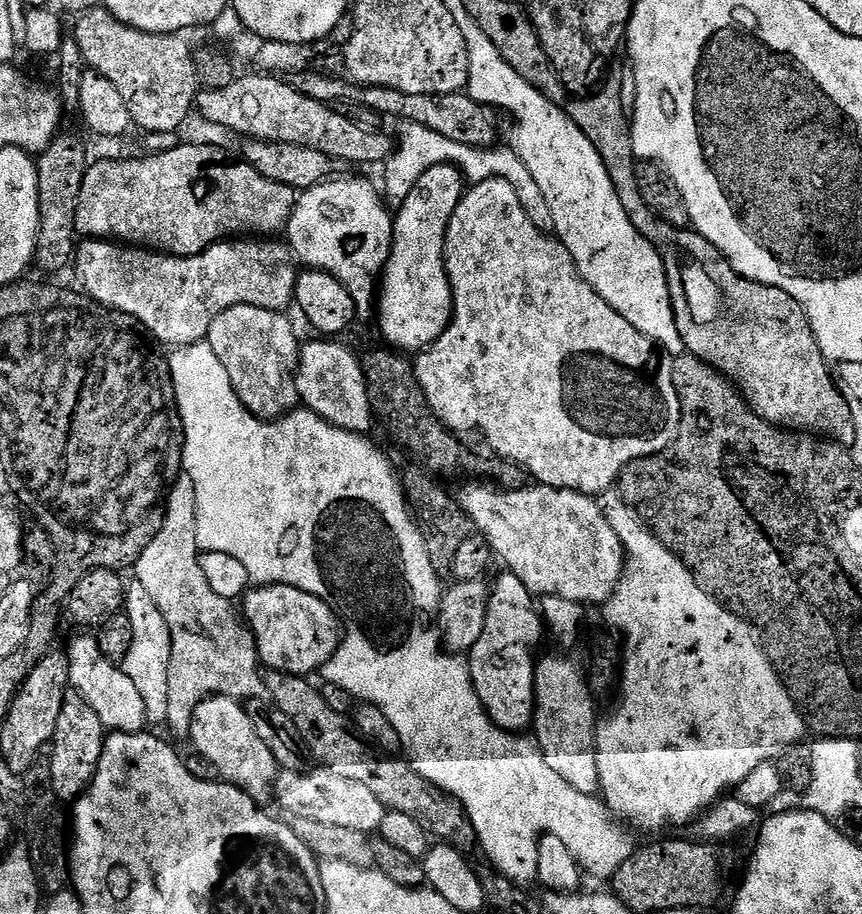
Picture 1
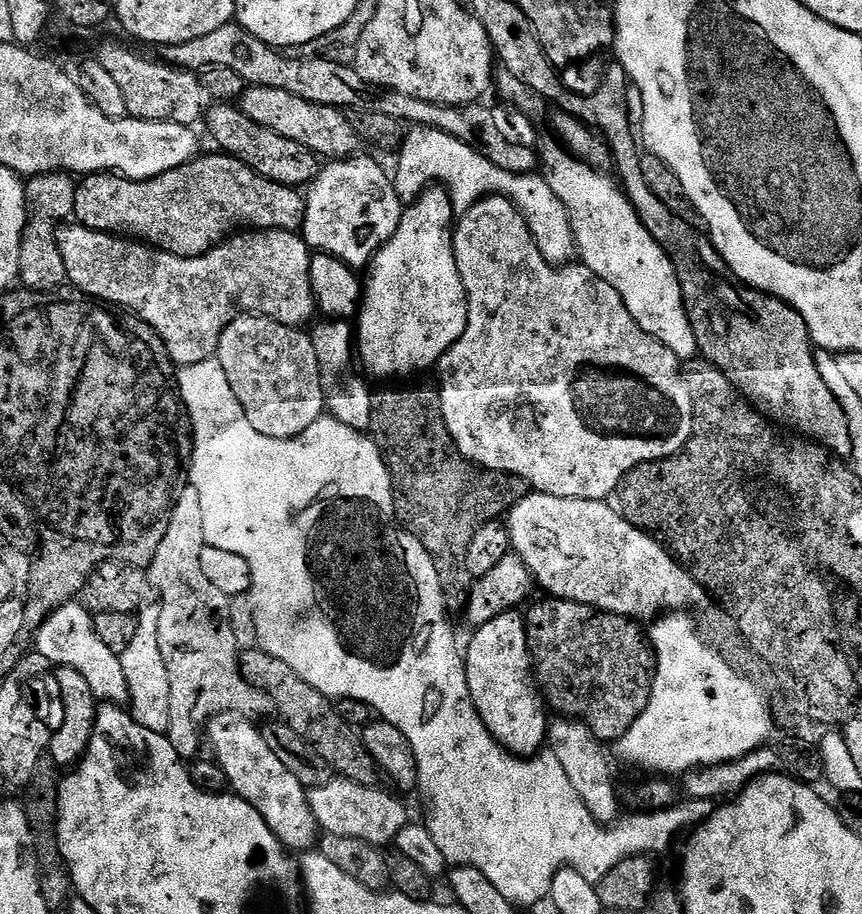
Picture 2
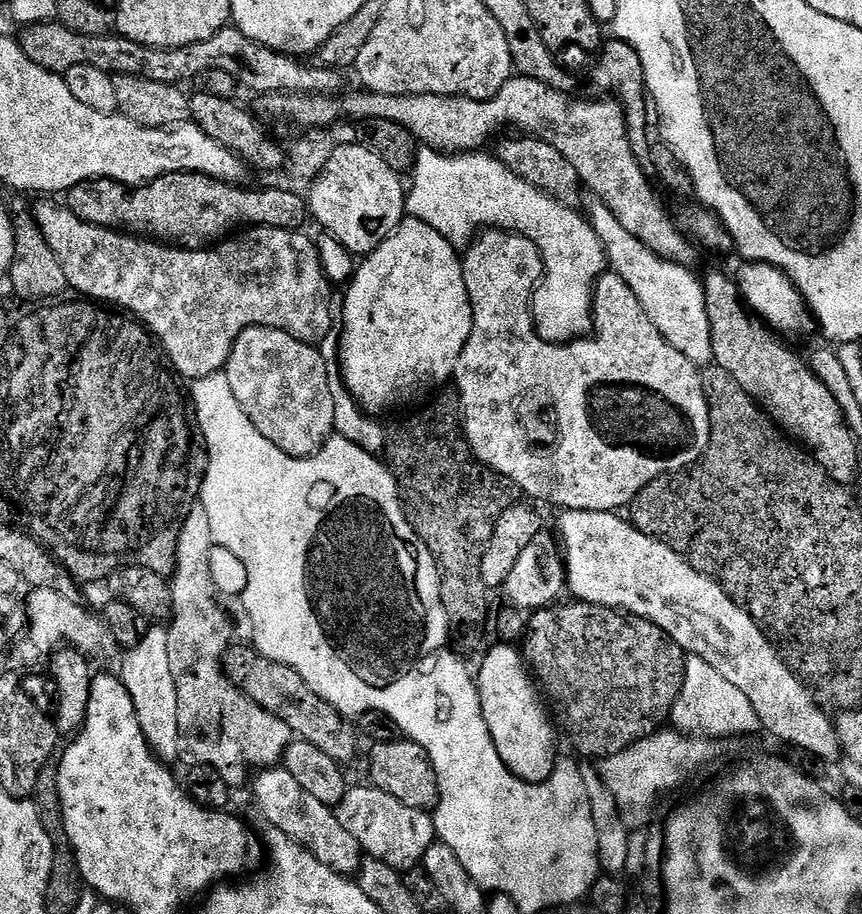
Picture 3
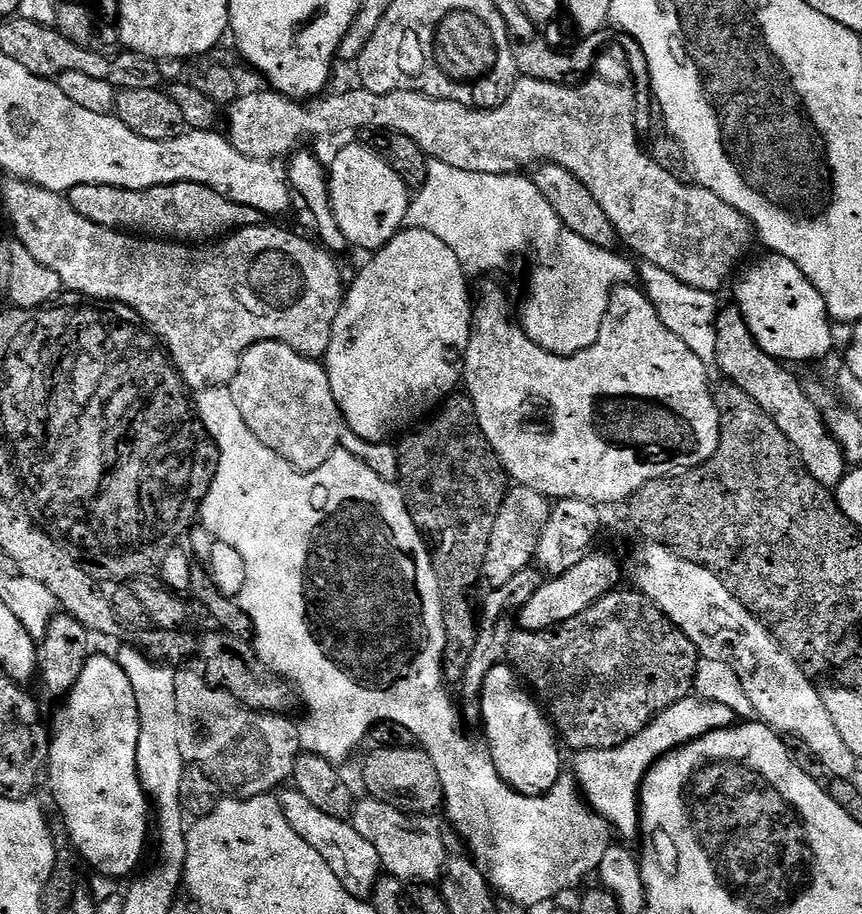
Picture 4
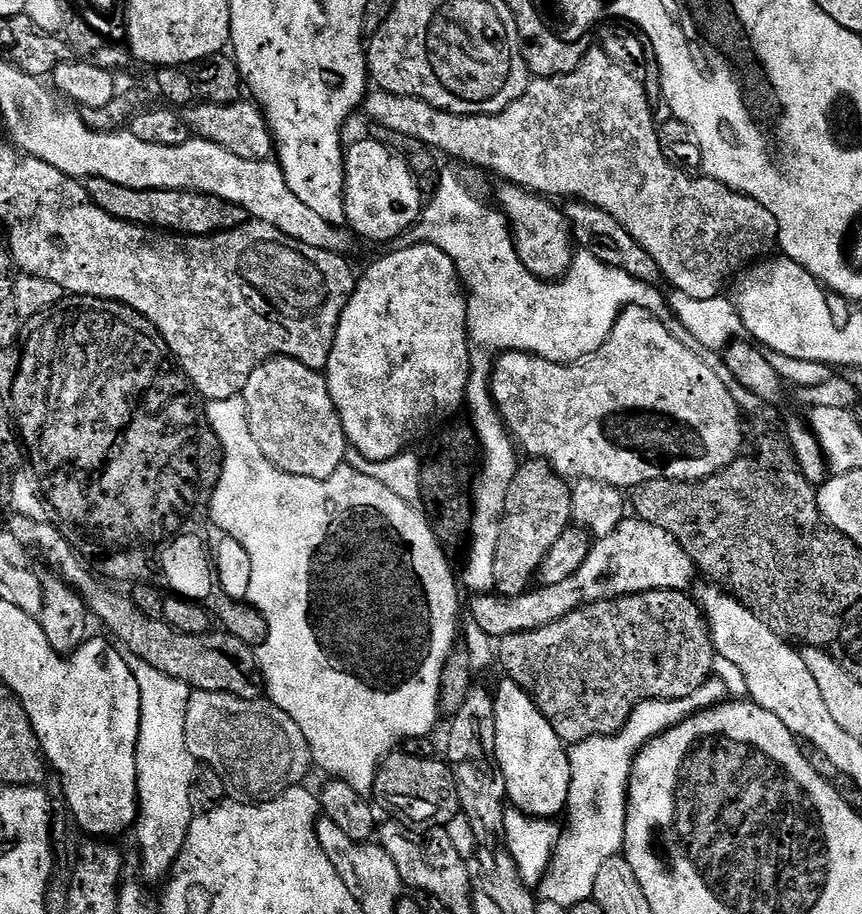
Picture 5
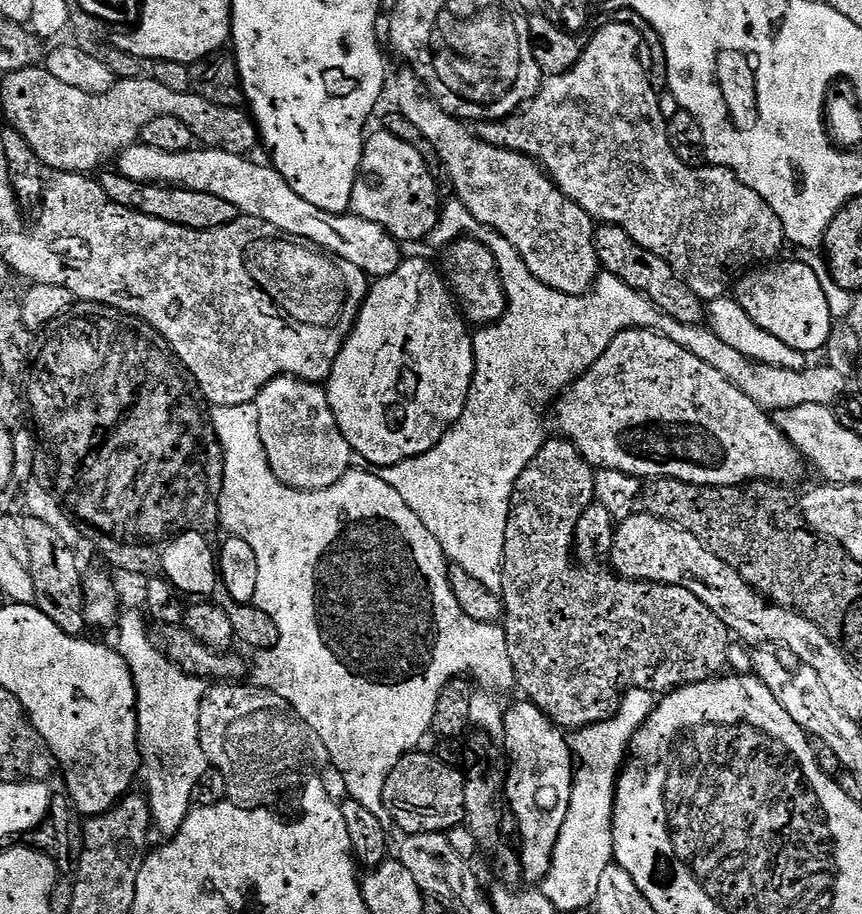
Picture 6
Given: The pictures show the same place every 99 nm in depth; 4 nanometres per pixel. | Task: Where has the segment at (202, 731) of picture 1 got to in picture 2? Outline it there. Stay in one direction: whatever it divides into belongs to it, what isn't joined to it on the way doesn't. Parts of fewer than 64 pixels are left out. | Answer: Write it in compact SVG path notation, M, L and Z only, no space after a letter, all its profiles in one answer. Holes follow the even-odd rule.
M223 712L208 721L207 743L209 740L215 758L232 786L231 791L258 810L280 843L296 854L311 851L319 841L320 827L309 804L307 789L271 753L263 731L253 724L251 719Z

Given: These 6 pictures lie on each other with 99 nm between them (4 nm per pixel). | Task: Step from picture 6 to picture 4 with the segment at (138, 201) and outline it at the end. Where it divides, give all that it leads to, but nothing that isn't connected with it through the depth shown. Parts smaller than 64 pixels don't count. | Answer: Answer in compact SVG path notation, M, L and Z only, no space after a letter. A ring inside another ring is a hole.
M178 182L159 184L153 188L130 190L105 184L79 184L67 193L68 201L82 218L98 226L112 228L141 238L179 242L189 246L203 246L239 232L241 228L255 228L265 223L264 213L250 206L242 206L228 196L218 194L205 184Z

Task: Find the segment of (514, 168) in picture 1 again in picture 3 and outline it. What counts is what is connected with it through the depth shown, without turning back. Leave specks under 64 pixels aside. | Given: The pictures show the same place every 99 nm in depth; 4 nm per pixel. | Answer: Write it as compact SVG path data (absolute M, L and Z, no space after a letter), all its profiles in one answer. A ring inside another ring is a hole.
M421 147L417 151L416 161L410 172L412 188L410 184L404 198L407 215L411 219L421 220L423 224L429 224L453 246L467 245L477 230L499 230L525 236L539 250L540 264L542 269L544 268L544 281L537 286L536 293L532 296L535 335L550 344L566 344L569 340L583 337L592 324L594 283L606 271L604 245L596 237L591 223L581 213L580 217L578 213L571 212L568 209L571 207L565 203L530 186L530 182L518 178L502 161L496 159L495 155L483 156L484 154L480 150L463 154L445 154Z

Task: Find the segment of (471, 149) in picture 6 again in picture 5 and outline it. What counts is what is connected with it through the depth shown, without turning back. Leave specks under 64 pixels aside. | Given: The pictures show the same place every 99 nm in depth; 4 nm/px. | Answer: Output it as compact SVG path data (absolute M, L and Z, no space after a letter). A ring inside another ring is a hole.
M508 182L503 187L498 204L508 219L512 239L516 241L516 252L522 258L526 270L542 280L553 282L567 276L568 269L572 267L574 237L563 211L559 207L555 208L551 199L529 192L518 184Z

